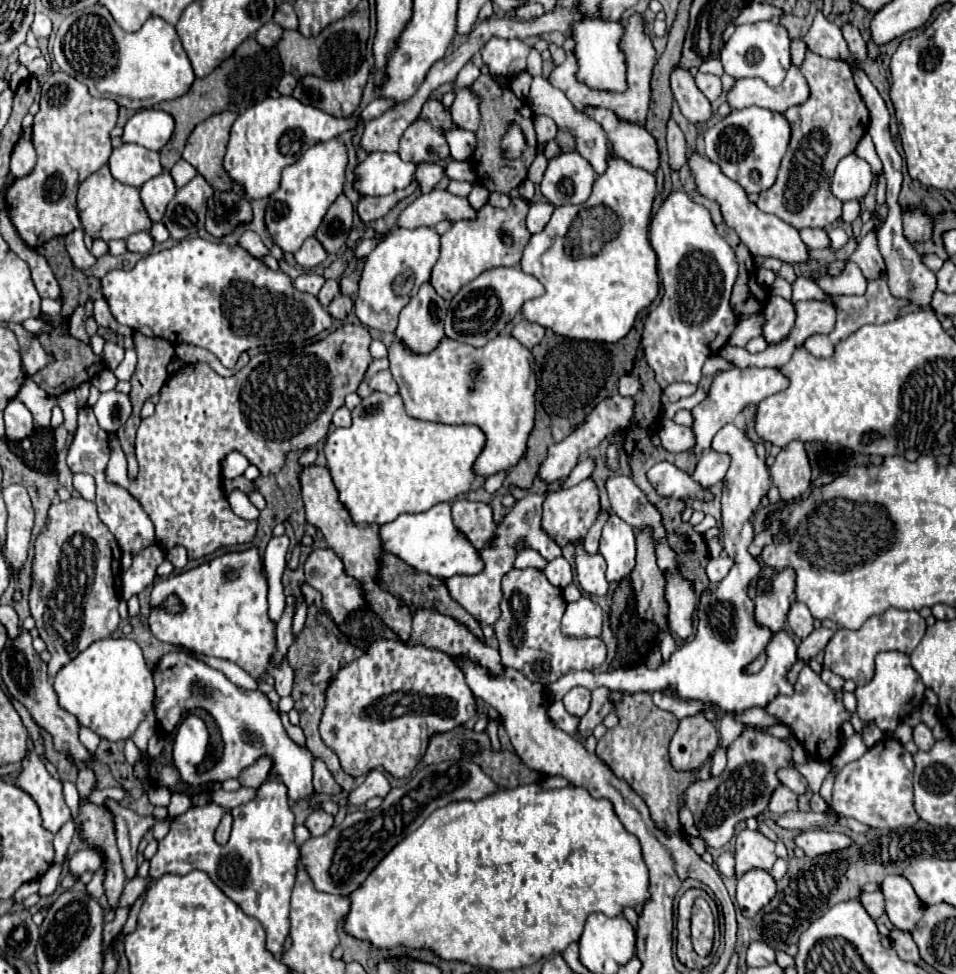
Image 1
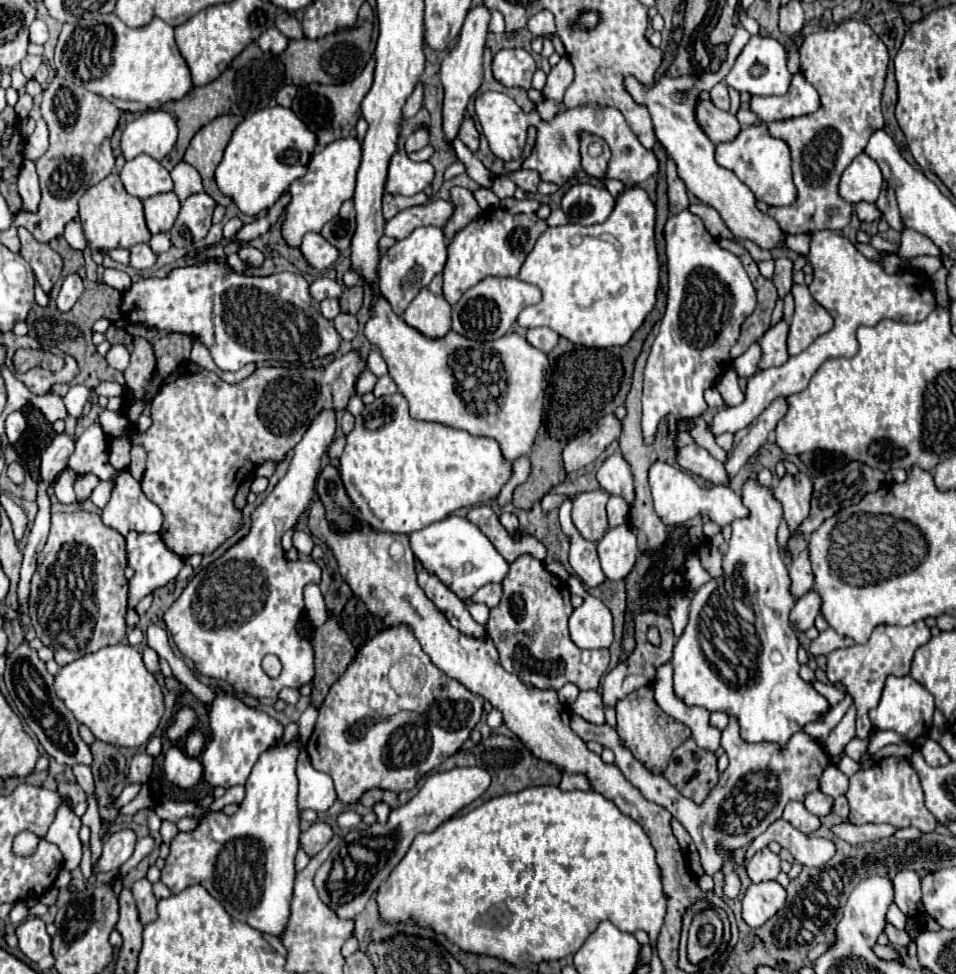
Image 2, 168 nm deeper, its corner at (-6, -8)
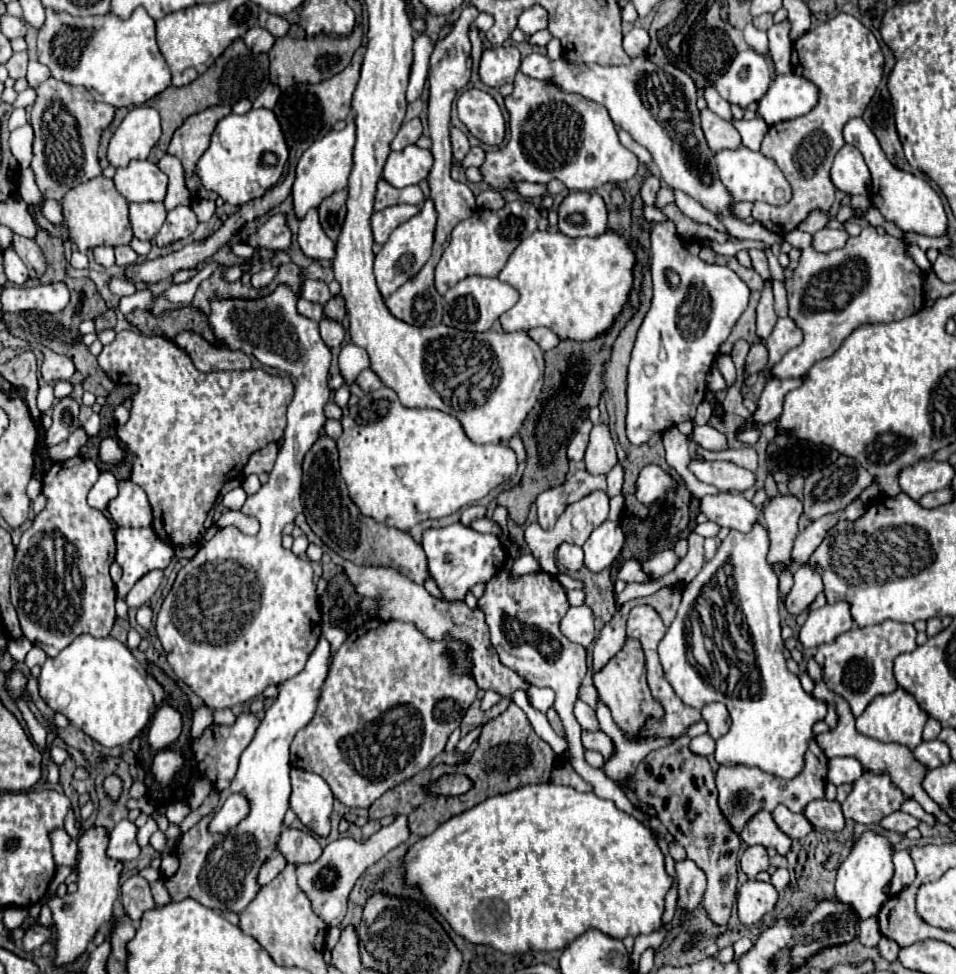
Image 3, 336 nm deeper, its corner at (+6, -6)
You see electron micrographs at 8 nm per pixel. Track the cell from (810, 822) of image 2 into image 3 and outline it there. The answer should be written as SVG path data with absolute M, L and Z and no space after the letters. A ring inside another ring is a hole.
M778 804L778 808L772 812L774 822L778 824L778 828L788 834L790 838L804 838L806 834L812 832L812 824L806 820L804 814L796 814L790 812L784 804Z

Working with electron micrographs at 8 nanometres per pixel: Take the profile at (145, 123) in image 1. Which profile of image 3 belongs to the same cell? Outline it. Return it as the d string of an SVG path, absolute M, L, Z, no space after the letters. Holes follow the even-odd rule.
M138 106L126 114L108 144L108 160L114 168L130 160L146 160L162 134L160 114L150 106Z

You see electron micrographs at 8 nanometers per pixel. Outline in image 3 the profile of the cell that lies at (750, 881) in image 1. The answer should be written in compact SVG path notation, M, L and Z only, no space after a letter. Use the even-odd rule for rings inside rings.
M746 880L736 898L738 918L742 924L754 924L764 914L768 914L778 900L778 892L770 882L760 880Z

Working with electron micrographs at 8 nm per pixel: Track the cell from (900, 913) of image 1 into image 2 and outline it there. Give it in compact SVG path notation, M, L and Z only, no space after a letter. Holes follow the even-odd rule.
M902 870L894 876L894 902L896 906L912 916L914 914L914 906L916 902L922 898L922 892L920 892L920 876L914 872L914 870Z

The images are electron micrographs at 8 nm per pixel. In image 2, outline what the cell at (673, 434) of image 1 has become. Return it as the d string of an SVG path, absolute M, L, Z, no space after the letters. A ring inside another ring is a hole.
M690 444L690 446L684 446L678 450L678 464L684 470L690 470L692 474L696 474L712 484L724 484L724 486L730 484L730 476L724 470L724 464L718 462L716 458L712 458L708 450L704 450L696 444Z

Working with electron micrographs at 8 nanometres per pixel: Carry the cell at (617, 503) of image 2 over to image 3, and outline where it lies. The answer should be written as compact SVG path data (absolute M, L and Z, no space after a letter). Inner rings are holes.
M616 464L616 466L610 470L610 474L608 474L606 480L608 480L608 488L606 488L608 498L618 496L620 490L622 490L622 468L620 468L620 464Z

